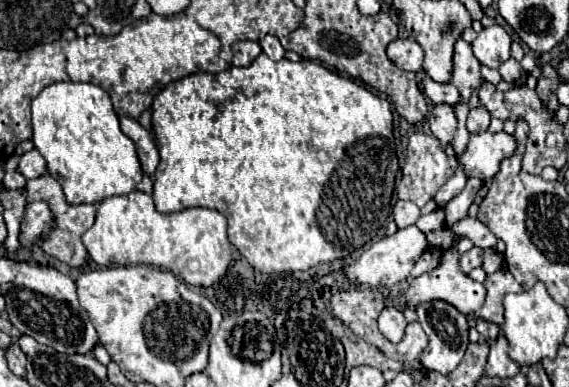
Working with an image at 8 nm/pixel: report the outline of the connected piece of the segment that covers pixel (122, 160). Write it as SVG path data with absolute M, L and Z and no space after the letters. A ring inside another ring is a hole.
M56 82L46 86L32 102L32 142L44 156L48 174L60 182L68 204L98 204L110 196L128 194L144 176L136 156L136 146L122 134L108 92L96 84Z

